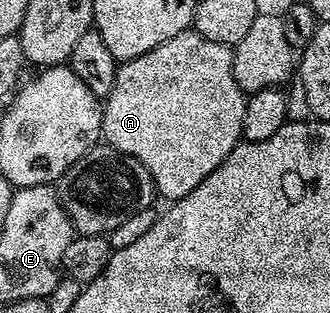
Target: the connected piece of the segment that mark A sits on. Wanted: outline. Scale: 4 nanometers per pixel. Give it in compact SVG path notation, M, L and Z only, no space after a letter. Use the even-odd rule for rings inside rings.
M190 28L179 32L179 36L171 36L171 40L163 40L159 48L151 48L151 52L143 52L143 56L135 56L131 61L118 65L115 84L109 95L103 99L101 133L108 145L115 147L119 152L130 154L153 173L153 189L160 197L162 194L163 197L169 198L168 200L176 200L199 188L199 184L203 184L203 180L207 180L207 176L211 176L211 172L215 172L215 168L219 168L219 164L223 164L223 160L227 160L227 156L235 149L237 143L242 141L241 129L246 97L245 91L239 88L233 75L233 50L223 44L215 44L215 40L199 36L196 30Z

